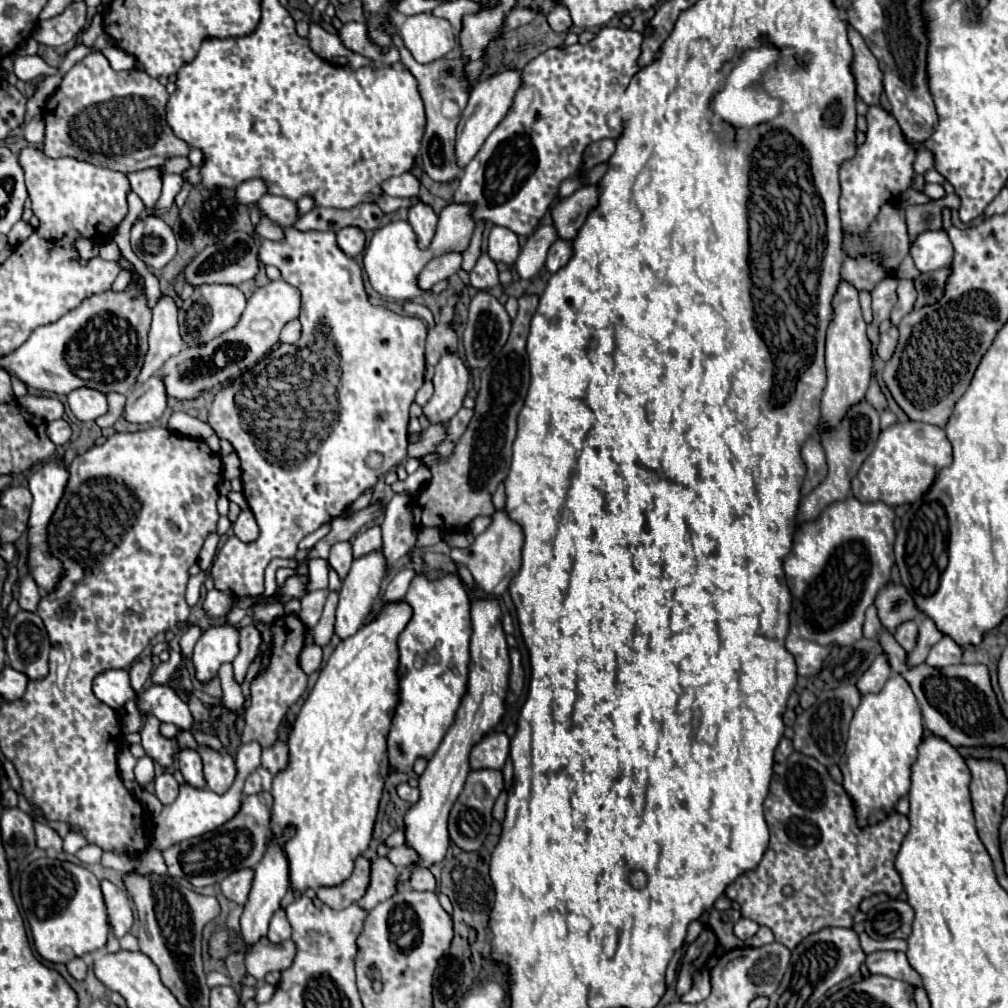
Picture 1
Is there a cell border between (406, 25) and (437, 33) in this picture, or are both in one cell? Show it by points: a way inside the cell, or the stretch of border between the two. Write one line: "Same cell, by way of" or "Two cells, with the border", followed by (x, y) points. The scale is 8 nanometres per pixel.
Same cell, by way of (421, 31)

